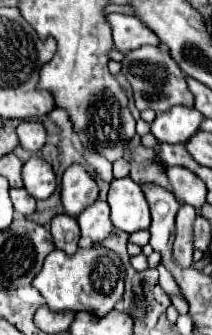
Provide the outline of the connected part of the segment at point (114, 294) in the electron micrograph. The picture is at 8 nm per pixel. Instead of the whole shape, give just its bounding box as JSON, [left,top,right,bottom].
[32,246,124,316]

